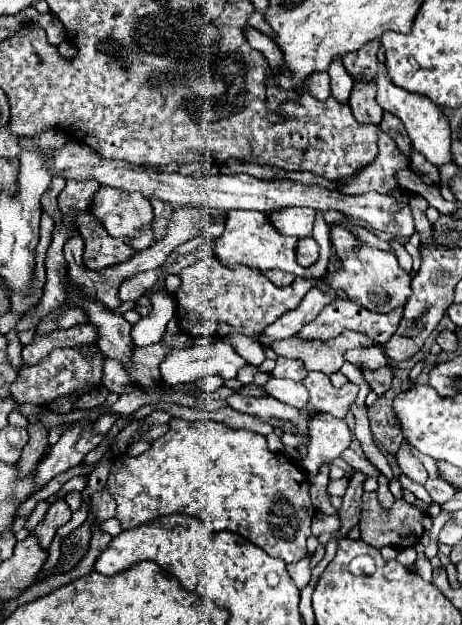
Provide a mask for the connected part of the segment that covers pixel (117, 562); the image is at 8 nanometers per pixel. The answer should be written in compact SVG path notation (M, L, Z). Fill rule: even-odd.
M184 513L158 517L140 527L126 529L118 537L114 537L108 543L108 547L102 551L98 561L94 563L94 569L102 575L116 575L120 571L148 559L148 561L156 561L164 571L176 575L178 581L182 583L182 587L186 587L188 591L194 591L194 587L198 583L196 561L202 557L202 553L206 553L206 547L212 541L214 533L220 532L212 531L200 519L184 515Z

